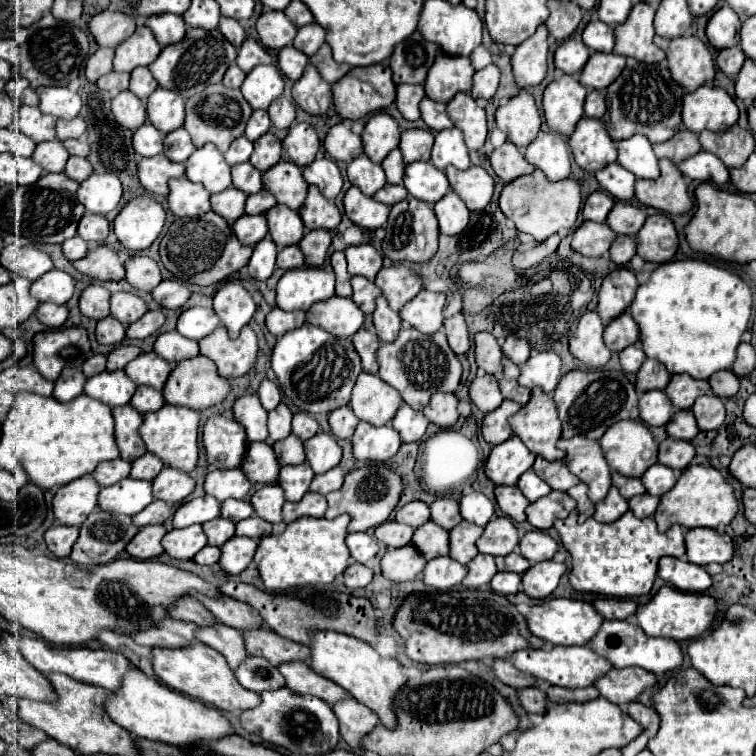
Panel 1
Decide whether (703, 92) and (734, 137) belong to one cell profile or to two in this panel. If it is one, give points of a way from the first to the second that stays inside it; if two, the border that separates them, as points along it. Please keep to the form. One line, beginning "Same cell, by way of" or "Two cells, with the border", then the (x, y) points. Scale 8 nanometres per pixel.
Two cells, with the border (698, 133), (702, 132), (703, 130), (722, 132), (728, 130), (729, 128), (732, 128), (737, 123)

